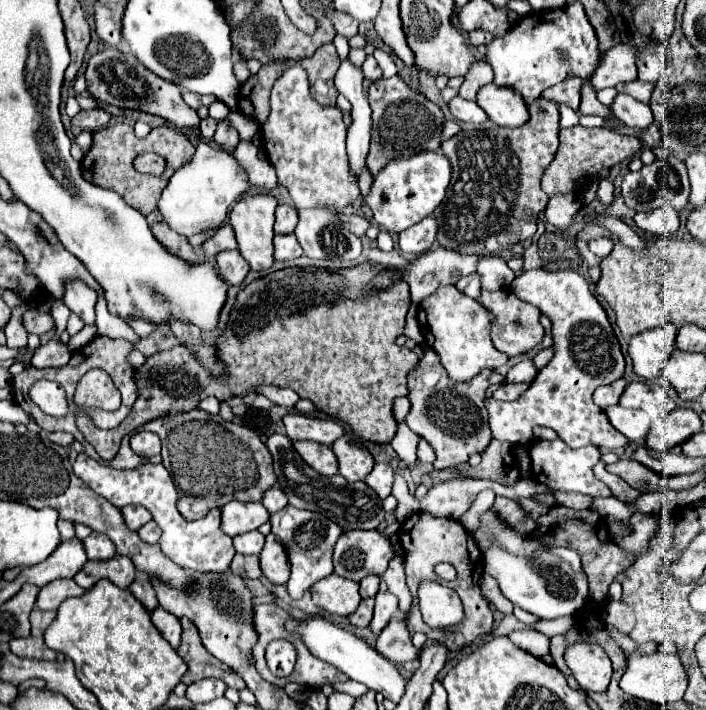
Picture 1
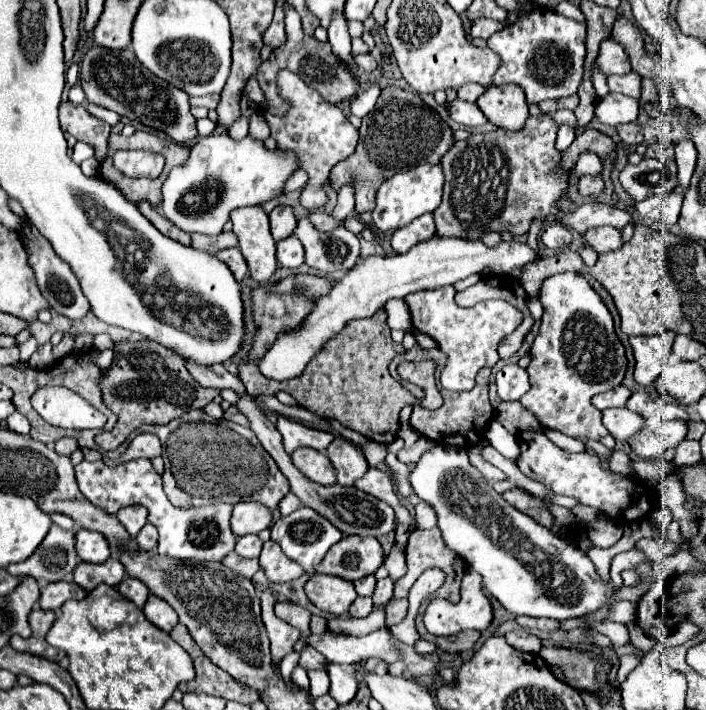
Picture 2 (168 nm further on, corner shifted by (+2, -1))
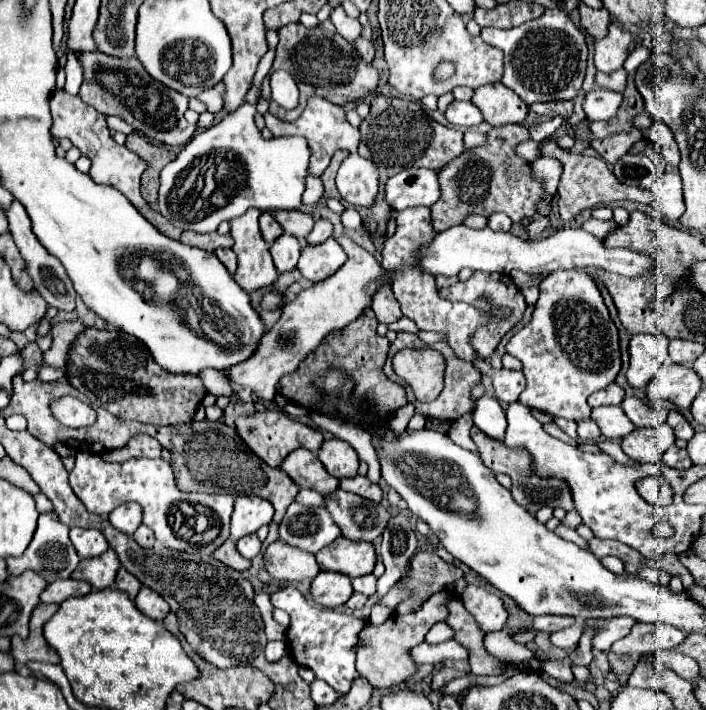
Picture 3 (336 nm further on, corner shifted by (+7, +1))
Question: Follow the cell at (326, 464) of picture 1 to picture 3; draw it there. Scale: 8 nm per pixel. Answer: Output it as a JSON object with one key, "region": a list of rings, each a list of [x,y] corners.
{"region":[[[295,449],[291,451],[285,461],[281,463],[281,469],[299,485],[309,487],[321,495],[329,495],[337,489],[339,481],[327,473],[319,457],[307,449]]]}

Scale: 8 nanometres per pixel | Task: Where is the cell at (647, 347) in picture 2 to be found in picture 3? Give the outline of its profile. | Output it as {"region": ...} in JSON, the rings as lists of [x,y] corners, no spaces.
{"region":[[[633,335],[629,341],[631,365],[627,371],[627,381],[643,389],[653,379],[655,371],[667,359],[667,343],[665,335]]]}

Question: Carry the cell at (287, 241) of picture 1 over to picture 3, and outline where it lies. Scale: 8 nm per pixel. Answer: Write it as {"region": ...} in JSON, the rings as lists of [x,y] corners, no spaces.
{"region":[[[283,233],[273,245],[271,245],[271,255],[273,255],[273,261],[275,261],[275,267],[279,273],[285,273],[285,271],[291,271],[295,269],[297,261],[299,261],[299,253],[301,253],[301,245],[299,241],[289,235],[289,233]]]}

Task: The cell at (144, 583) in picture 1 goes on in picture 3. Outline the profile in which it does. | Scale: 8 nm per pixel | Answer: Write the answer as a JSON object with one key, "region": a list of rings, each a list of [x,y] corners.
{"region":[[[121,567],[119,573],[117,573],[117,579],[115,579],[115,587],[121,589],[121,591],[125,591],[131,599],[135,599],[135,595],[141,589],[141,583],[125,567]]]}

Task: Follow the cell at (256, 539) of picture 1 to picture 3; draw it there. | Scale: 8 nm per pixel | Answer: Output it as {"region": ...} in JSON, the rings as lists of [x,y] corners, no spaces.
{"region":[[[245,535],[237,541],[237,551],[245,557],[245,559],[253,559],[259,551],[261,551],[261,541],[257,539],[257,535]]]}

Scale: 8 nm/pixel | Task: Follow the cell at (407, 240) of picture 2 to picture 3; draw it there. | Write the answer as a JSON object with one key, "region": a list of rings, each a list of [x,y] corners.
{"region":[[[409,207],[407,211],[397,213],[397,231],[393,237],[385,239],[383,245],[383,261],[381,265],[387,271],[397,273],[395,283],[393,283],[393,293],[395,299],[401,305],[401,311],[405,317],[409,317],[411,321],[415,321],[415,325],[423,331],[437,331],[443,333],[449,347],[455,351],[455,355],[463,361],[473,363],[475,359],[479,359],[477,351],[471,345],[471,337],[473,333],[483,327],[489,321],[507,321],[511,317],[511,309],[509,307],[499,307],[499,305],[491,305],[489,311],[481,311],[469,303],[453,303],[453,301],[445,301],[439,297],[439,289],[435,285],[435,277],[433,275],[423,275],[423,271],[419,269],[417,261],[415,261],[415,251],[421,245],[427,245],[433,239],[435,231],[431,227],[431,215],[427,207]]]}

